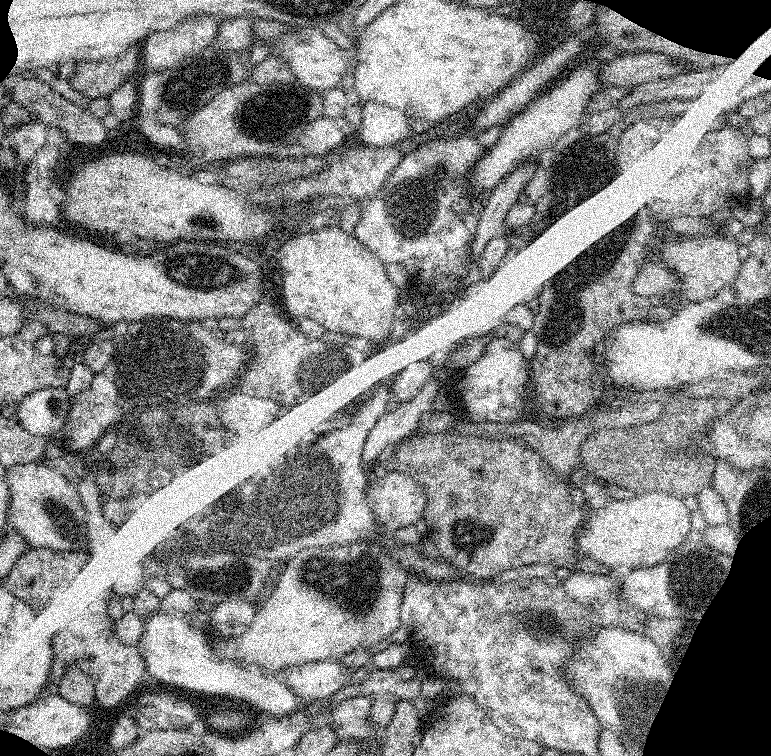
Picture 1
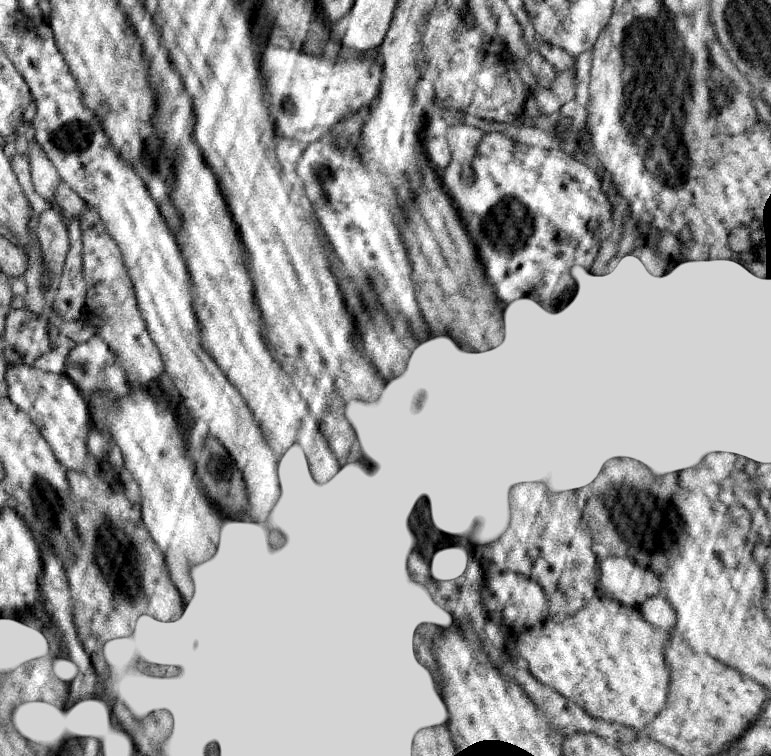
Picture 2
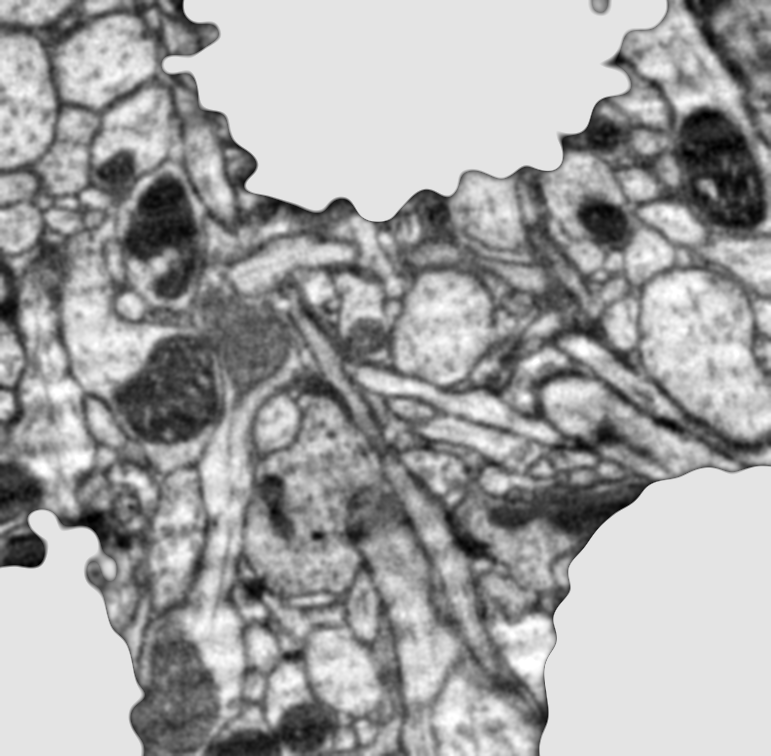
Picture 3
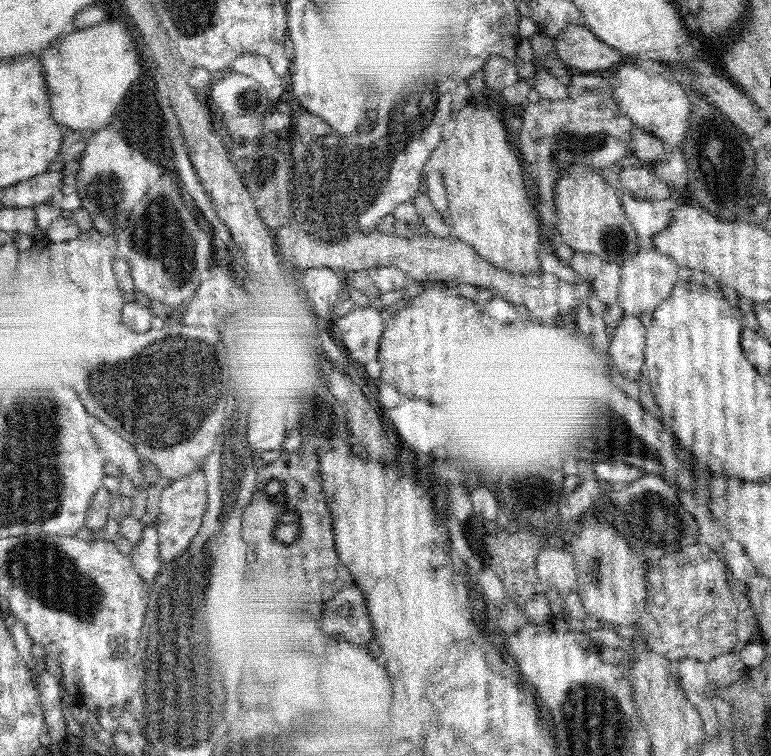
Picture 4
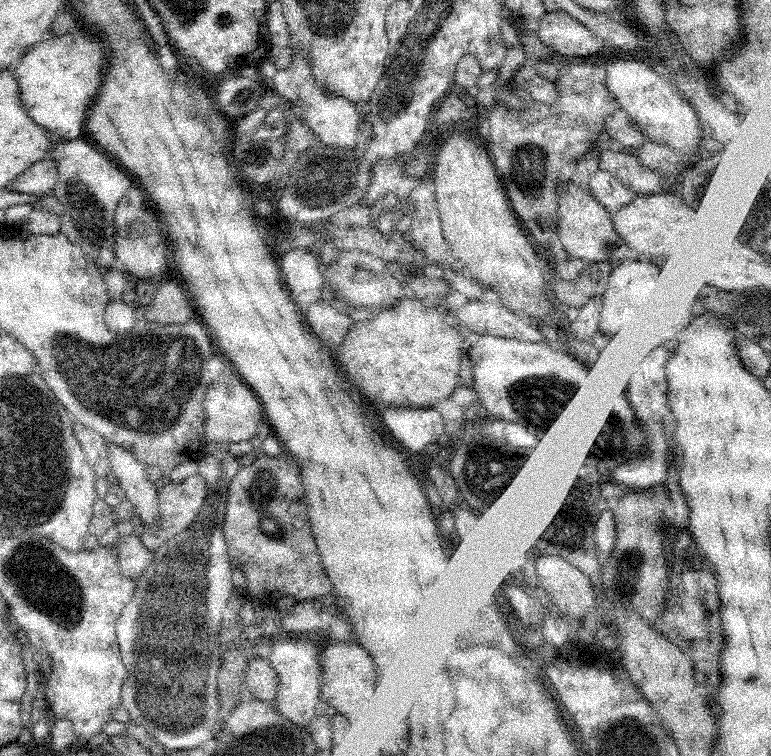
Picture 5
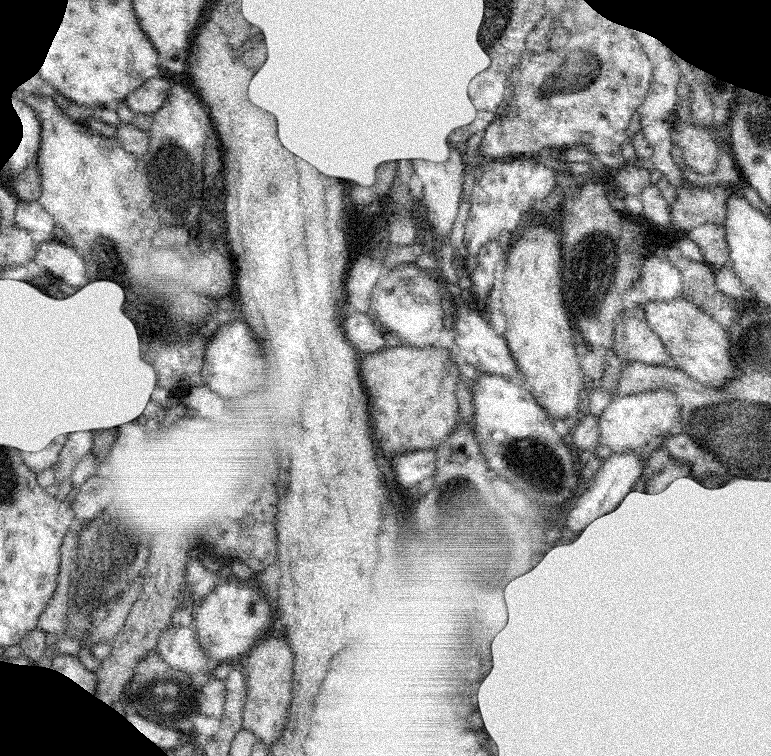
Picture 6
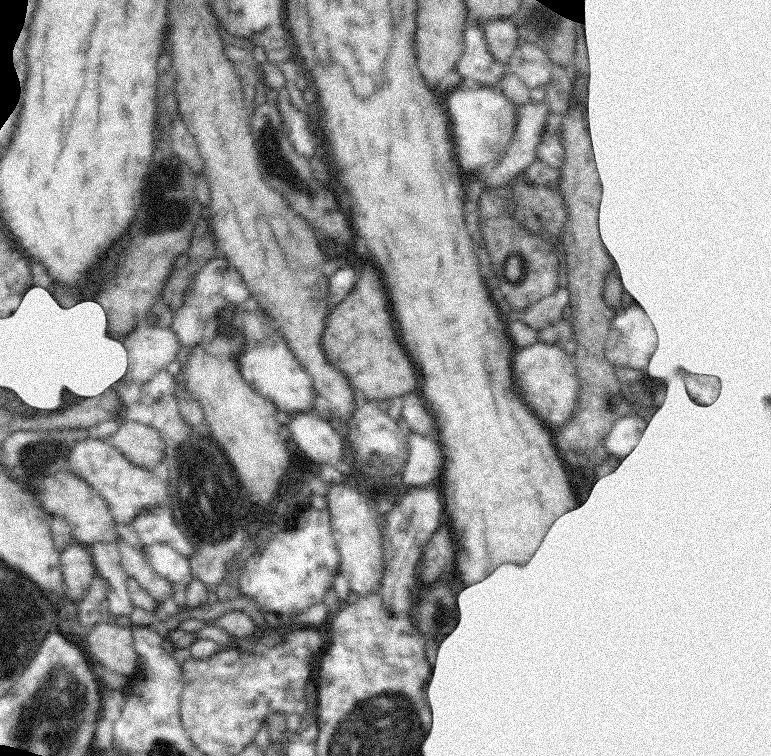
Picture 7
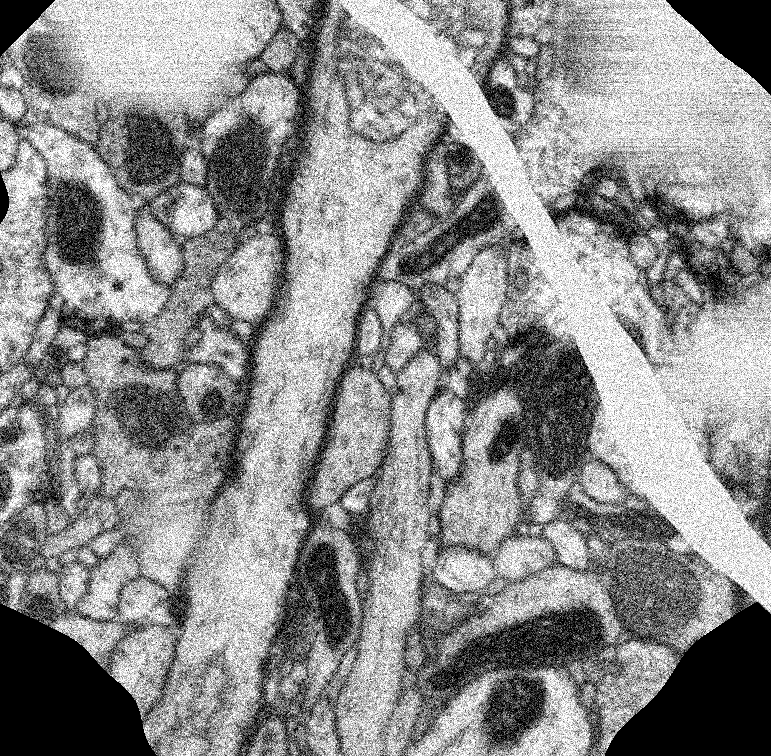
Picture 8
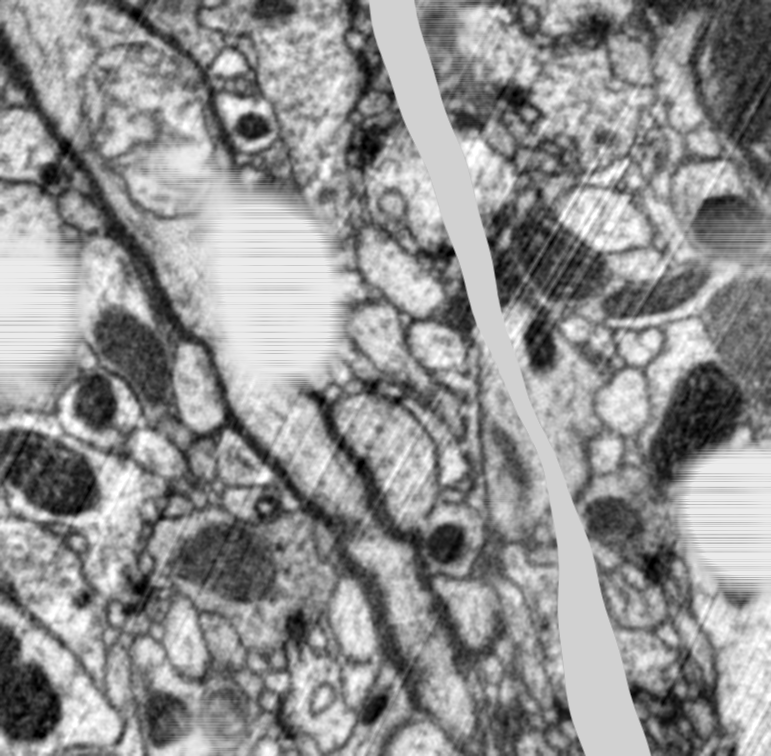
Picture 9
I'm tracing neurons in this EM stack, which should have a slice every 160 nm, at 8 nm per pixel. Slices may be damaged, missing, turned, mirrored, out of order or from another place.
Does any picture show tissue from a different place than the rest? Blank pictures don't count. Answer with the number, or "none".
2

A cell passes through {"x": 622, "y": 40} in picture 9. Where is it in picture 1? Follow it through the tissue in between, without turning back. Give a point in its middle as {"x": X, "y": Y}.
{"x": 95, "y": 78}

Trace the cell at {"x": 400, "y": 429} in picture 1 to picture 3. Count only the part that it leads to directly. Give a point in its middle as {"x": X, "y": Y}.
{"x": 516, "y": 454}

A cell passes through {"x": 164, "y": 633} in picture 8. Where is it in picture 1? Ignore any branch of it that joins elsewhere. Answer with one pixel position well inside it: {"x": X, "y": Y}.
{"x": 642, "y": 531}

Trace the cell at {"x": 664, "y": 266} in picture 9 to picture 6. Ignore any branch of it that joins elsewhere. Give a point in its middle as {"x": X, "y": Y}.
{"x": 634, "y": 339}

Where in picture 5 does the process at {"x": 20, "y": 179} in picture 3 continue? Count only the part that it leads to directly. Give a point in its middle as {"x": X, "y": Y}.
{"x": 37, "y": 180}

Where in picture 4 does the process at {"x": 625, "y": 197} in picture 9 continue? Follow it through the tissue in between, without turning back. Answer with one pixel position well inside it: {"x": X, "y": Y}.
{"x": 745, "y": 258}

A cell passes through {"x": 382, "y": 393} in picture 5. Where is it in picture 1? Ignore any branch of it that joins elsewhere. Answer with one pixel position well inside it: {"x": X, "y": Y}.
{"x": 331, "y": 278}

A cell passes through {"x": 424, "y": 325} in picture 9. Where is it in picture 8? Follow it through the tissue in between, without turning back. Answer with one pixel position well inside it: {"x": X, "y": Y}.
{"x": 443, "y": 419}

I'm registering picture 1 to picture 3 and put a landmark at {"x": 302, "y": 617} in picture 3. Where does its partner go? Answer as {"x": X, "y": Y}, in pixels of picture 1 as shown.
{"x": 587, "y": 543}

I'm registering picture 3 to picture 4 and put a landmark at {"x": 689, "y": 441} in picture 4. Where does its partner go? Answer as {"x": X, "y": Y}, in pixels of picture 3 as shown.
{"x": 689, "y": 441}

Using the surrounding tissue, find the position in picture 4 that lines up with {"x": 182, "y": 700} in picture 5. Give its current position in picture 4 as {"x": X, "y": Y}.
{"x": 196, "y": 709}

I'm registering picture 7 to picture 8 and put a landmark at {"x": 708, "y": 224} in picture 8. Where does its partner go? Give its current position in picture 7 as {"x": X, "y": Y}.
{"x": 209, "y": 671}

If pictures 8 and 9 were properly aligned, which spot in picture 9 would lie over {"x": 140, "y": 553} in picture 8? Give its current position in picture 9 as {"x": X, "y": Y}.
{"x": 323, "y": 663}

